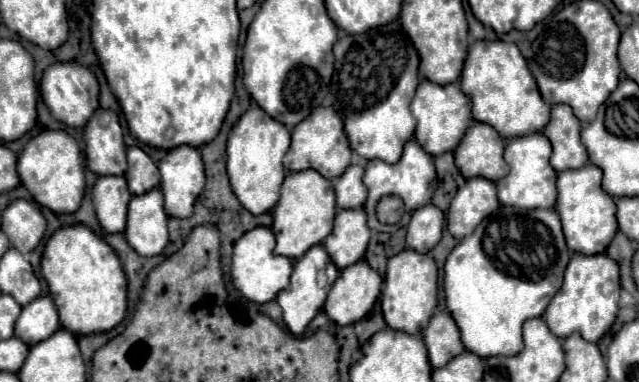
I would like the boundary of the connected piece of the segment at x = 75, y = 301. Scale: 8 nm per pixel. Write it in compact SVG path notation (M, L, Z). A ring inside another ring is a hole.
M87 225L57 229L45 243L41 275L57 305L63 329L75 335L109 331L119 325L127 311L127 279L117 253Z

